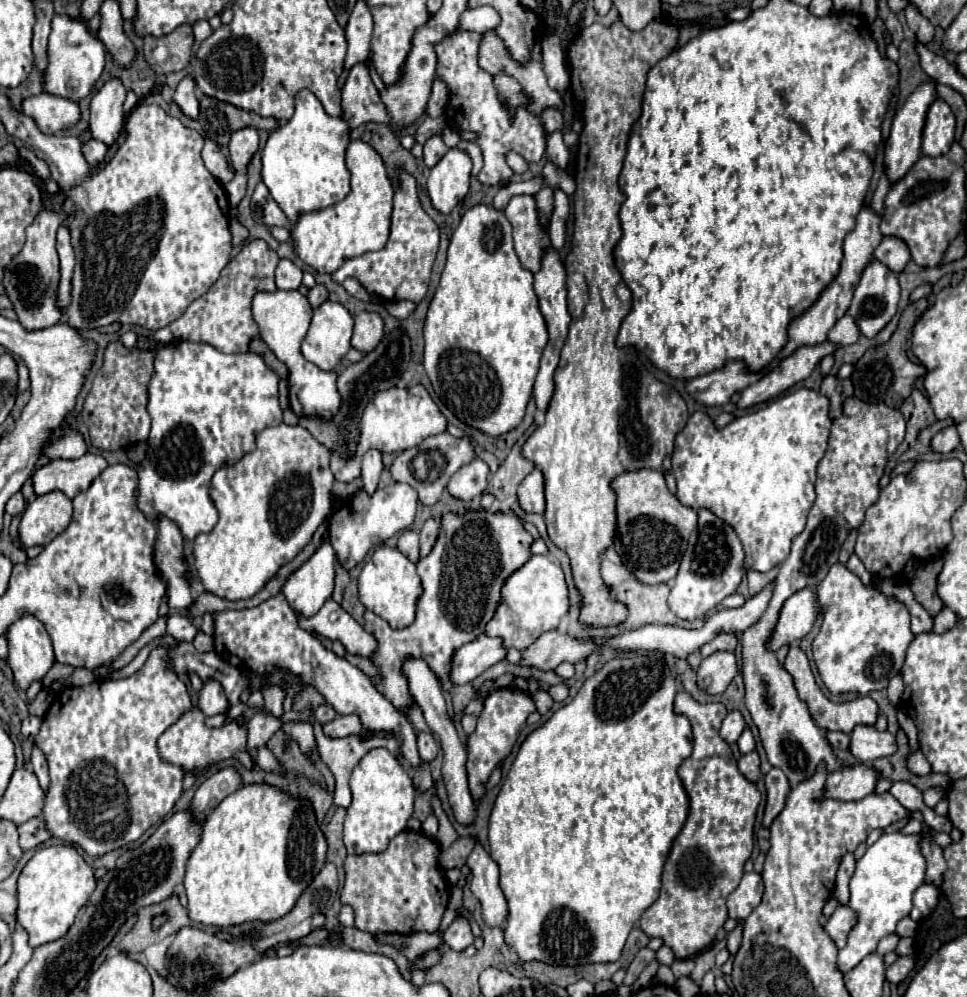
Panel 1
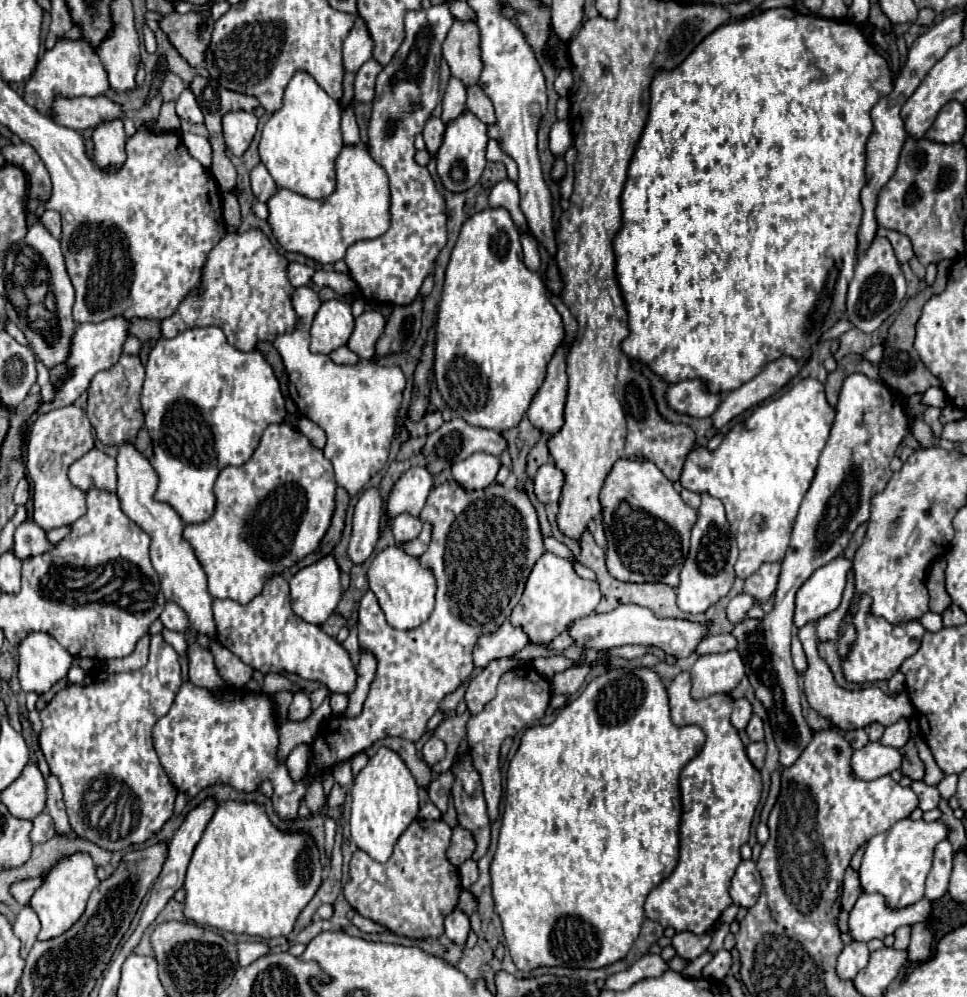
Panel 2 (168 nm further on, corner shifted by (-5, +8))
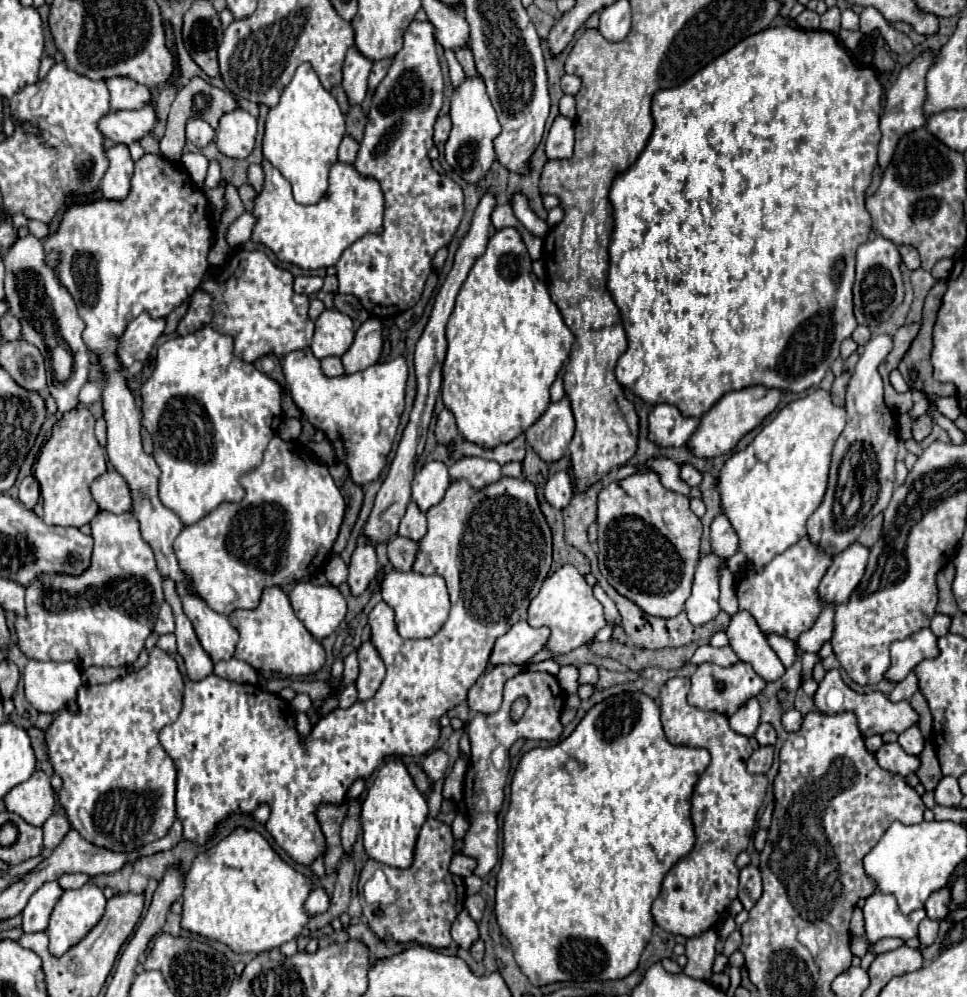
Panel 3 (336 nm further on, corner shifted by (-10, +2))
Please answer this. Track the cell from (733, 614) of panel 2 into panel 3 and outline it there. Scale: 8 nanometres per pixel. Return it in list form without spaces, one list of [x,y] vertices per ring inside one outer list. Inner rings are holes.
[[[740,610],[732,616],[730,626],[726,628],[726,634],[730,638],[730,646],[736,652],[736,656],[742,662],[752,664],[752,668],[764,678],[764,680],[778,680],[784,674],[784,666],[780,658],[774,654],[774,650],[768,646],[762,630],[758,630],[758,624],[754,622],[752,614],[746,614],[746,610]]]

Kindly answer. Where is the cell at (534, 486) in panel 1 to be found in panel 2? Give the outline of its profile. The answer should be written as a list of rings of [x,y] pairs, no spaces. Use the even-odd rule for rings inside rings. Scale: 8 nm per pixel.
[[[553,462],[541,466],[535,474],[535,496],[537,496],[537,500],[543,504],[557,502],[561,496],[563,480],[565,480],[563,472]]]

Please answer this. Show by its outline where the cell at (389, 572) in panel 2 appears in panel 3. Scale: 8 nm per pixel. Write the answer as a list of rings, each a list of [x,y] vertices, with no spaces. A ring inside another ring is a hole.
[[[390,570],[380,584],[380,592],[382,592],[382,600],[394,610],[396,628],[402,638],[430,638],[442,628],[442,624],[448,618],[450,600],[442,576],[436,574],[426,576],[414,570],[410,572]]]

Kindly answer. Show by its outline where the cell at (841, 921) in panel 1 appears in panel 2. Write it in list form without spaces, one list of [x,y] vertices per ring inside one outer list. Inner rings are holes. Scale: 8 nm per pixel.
[[[863,892],[855,904],[855,908],[851,910],[849,914],[849,934],[859,940],[859,942],[869,942],[873,938],[879,938],[883,940],[885,936],[893,934],[899,926],[911,926],[911,924],[917,924],[917,922],[925,922],[929,918],[929,912],[931,912],[931,904],[923,898],[911,906],[905,906],[905,908],[889,908],[885,898],[881,894],[867,894]]]

